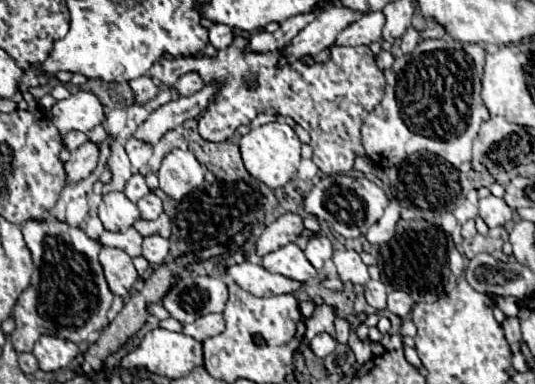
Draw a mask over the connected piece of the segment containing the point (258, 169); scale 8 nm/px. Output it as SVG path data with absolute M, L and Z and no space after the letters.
M266 123L262 127L252 129L248 135L240 139L240 151L242 151L246 171L272 189L284 187L294 177L300 165L300 145L302 143L296 131L286 123Z

